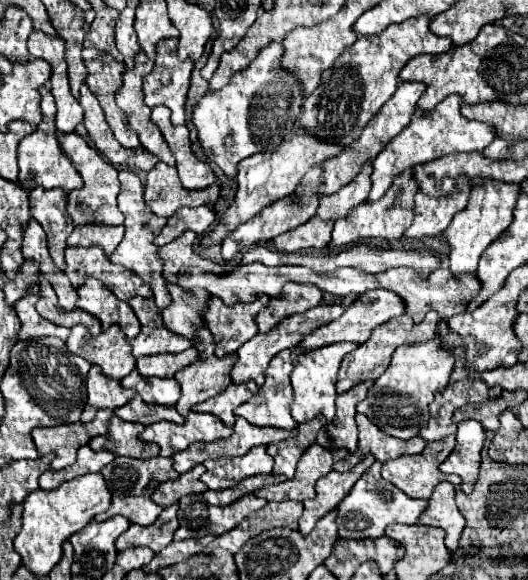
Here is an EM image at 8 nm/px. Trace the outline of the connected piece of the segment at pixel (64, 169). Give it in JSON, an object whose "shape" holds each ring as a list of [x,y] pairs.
{"shape":[[[43,86],[39,90],[41,94],[41,112],[43,112],[43,122],[19,142],[19,182],[25,190],[33,190],[37,186],[43,186],[45,190],[51,188],[61,188],[65,192],[71,192],[75,188],[83,186],[83,180],[79,176],[79,172],[75,170],[73,162],[61,152],[59,140],[57,140],[57,128],[55,128],[55,114],[57,114],[57,106],[53,100],[53,94]]]}

